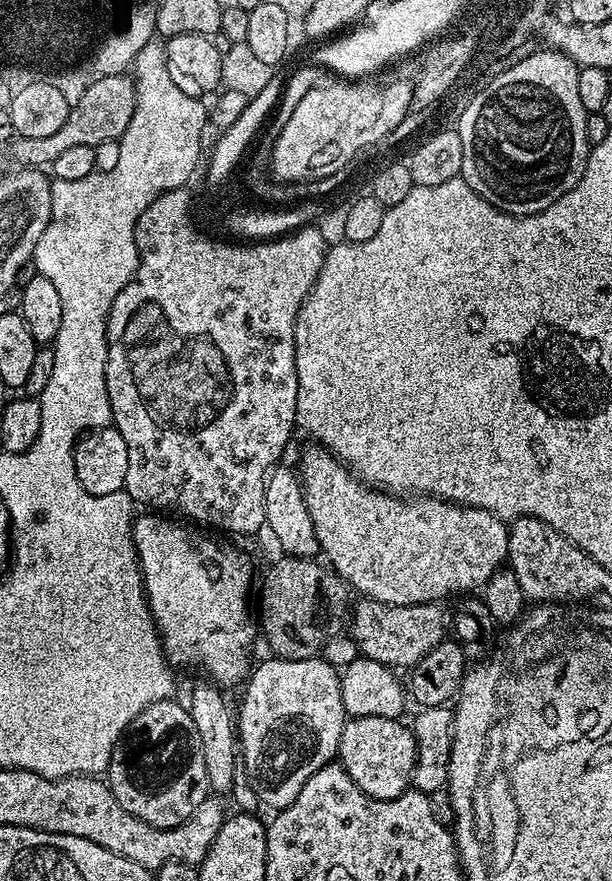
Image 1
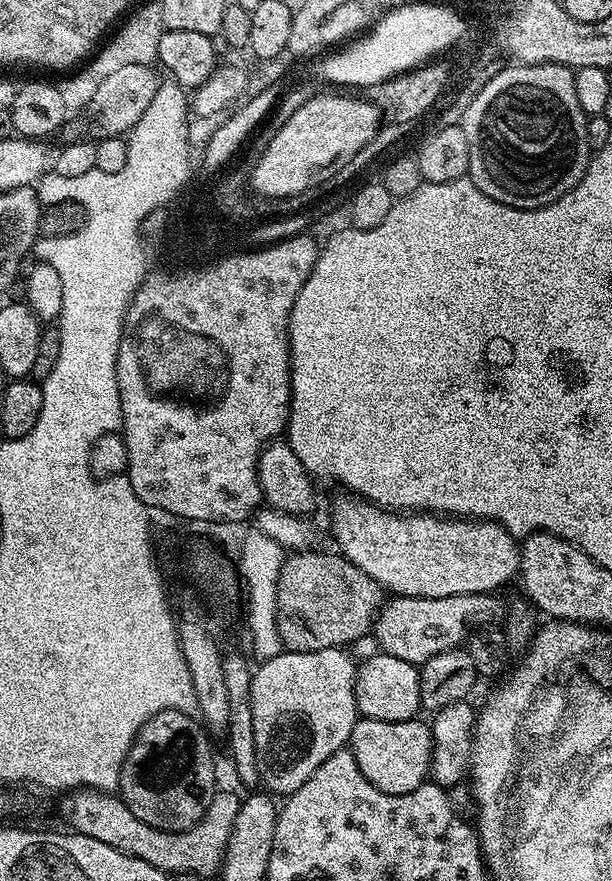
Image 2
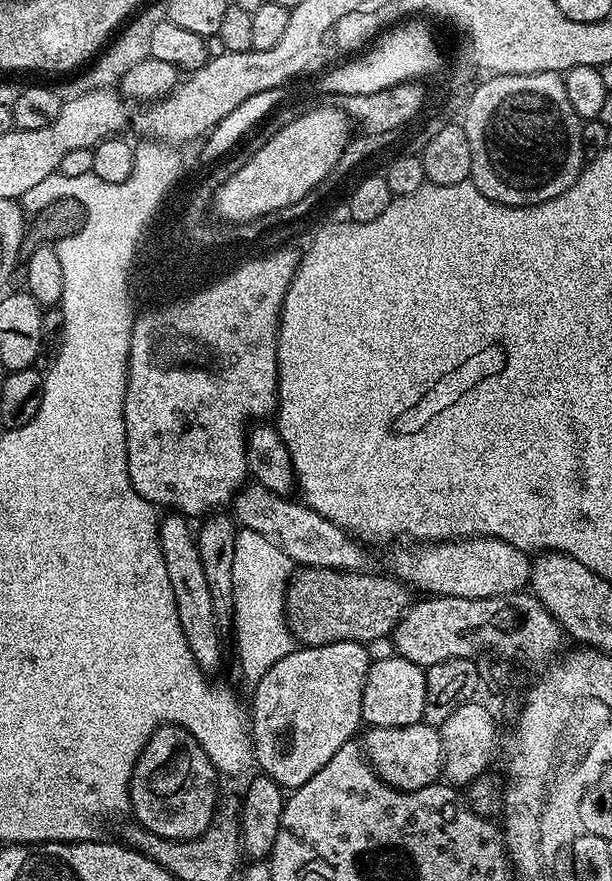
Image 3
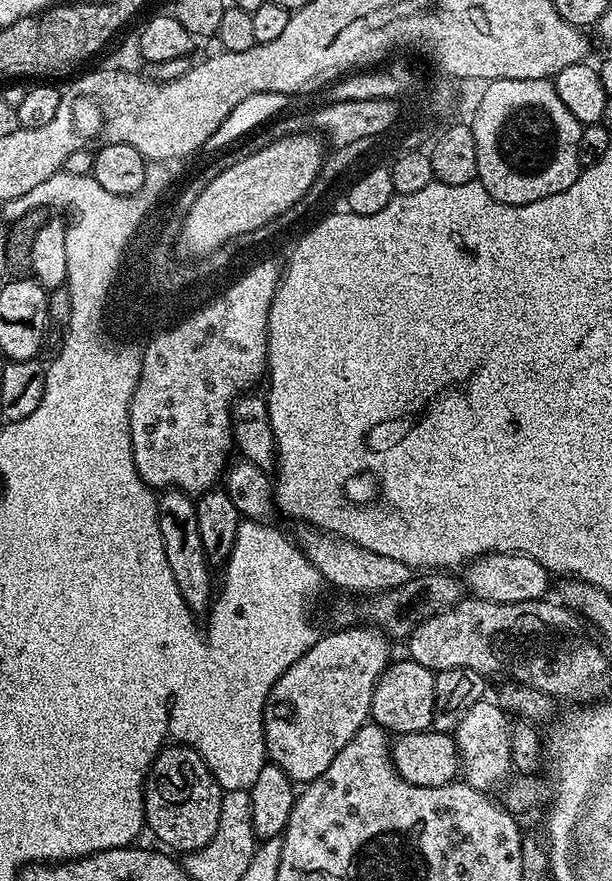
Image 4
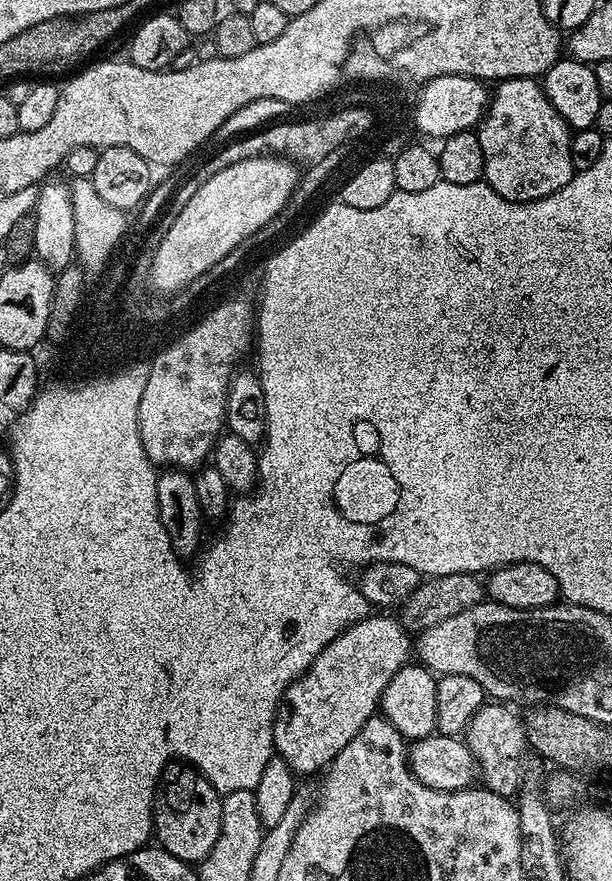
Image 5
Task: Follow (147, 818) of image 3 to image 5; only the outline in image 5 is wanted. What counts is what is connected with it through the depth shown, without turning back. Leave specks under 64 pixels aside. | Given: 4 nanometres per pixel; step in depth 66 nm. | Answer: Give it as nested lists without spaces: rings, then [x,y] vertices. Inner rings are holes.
[[[187,762],[169,764],[164,769],[164,775],[161,776],[156,789],[156,798],[152,801],[152,831],[155,843],[184,863],[199,865],[200,861],[206,858],[206,854],[214,850],[214,842],[218,842],[218,834],[222,830],[223,805],[221,793],[214,790],[212,783],[197,768]]]

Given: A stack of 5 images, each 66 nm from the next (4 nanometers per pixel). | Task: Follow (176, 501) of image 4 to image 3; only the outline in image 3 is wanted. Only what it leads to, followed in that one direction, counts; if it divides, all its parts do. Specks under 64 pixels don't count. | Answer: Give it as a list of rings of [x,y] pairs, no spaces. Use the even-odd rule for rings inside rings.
[[[169,511],[165,520],[159,521],[160,545],[162,546],[162,562],[166,562],[166,574],[170,578],[170,586],[174,590],[174,602],[178,610],[178,622],[182,626],[182,634],[186,634],[186,642],[194,654],[196,664],[205,673],[212,671],[220,664],[220,645],[222,639],[215,625],[213,603],[210,589],[206,582],[202,558],[199,556],[197,533],[188,524],[189,517],[175,511]]]

